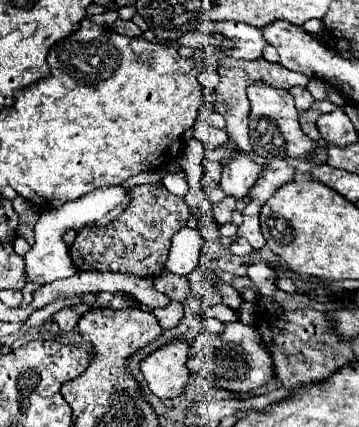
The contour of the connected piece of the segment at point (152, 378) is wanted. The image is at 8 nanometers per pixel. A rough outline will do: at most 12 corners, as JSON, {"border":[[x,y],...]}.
{"border":[[177,339],[143,359],[153,395],[185,393],[189,345]]}

